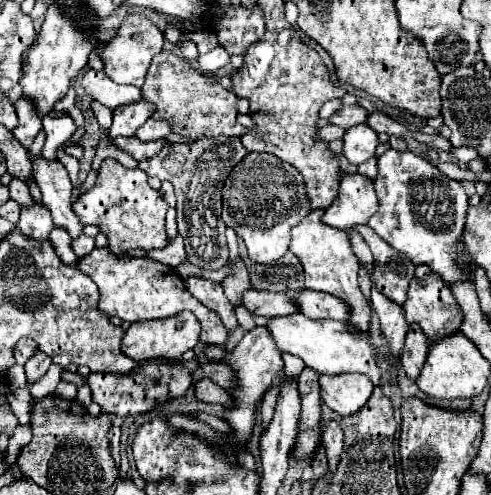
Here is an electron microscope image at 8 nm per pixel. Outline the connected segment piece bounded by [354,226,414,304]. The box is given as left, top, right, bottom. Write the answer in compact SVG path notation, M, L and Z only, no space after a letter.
M354 226L354 230L362 234L374 254L374 284L378 286L378 290L386 294L392 302L404 304L408 284L414 276L414 264L404 254L392 250L368 226Z

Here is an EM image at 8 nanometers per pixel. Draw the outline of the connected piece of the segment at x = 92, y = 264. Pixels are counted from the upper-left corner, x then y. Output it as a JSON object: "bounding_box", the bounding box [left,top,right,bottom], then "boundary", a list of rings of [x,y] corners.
{"bounding_box":[78,248,228,346],"boundary":[[[96,248],[88,256],[80,258],[78,268],[88,274],[98,290],[100,290],[100,304],[98,308],[108,316],[118,316],[124,322],[138,322],[138,320],[158,320],[158,318],[172,318],[174,314],[182,310],[190,310],[198,322],[202,324],[200,342],[202,344],[220,344],[224,346],[228,342],[228,330],[204,304],[200,304],[184,286],[182,276],[160,262],[154,262],[150,258],[128,258],[128,256],[116,256],[108,248]]]}

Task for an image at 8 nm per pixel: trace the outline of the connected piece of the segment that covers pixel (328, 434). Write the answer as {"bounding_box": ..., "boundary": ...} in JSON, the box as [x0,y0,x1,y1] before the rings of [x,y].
{"bounding_box":[322,420,342,472],"boundary":[[[328,420],[322,430],[322,444],[326,446],[328,454],[328,472],[334,472],[338,466],[338,458],[342,452],[342,428],[336,420]]]}

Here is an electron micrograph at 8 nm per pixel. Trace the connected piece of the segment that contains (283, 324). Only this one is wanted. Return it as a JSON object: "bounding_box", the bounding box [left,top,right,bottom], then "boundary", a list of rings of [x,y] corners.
{"bounding_box":[266,314,380,384],"boundary":[[[290,314],[290,316],[278,316],[268,320],[266,328],[270,330],[270,336],[276,342],[276,348],[280,352],[288,352],[294,356],[300,356],[308,368],[320,372],[320,374],[344,374],[344,372],[362,372],[370,376],[374,384],[380,380],[380,372],[374,360],[374,338],[370,334],[362,334],[352,330],[346,322],[334,322],[334,320],[310,320],[304,314]]]}

